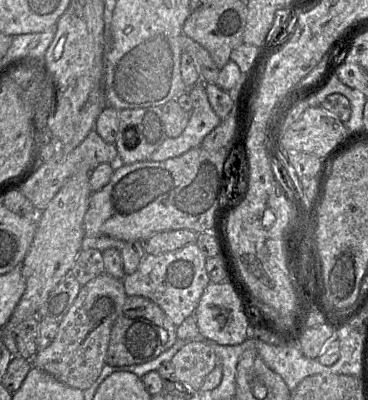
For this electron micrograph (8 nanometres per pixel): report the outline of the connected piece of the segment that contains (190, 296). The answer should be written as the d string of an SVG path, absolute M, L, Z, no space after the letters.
M196 243L159 255L148 255L142 259L137 270L123 279L127 296L141 296L156 303L179 327L194 314L200 297L210 279L205 269L206 257Z

